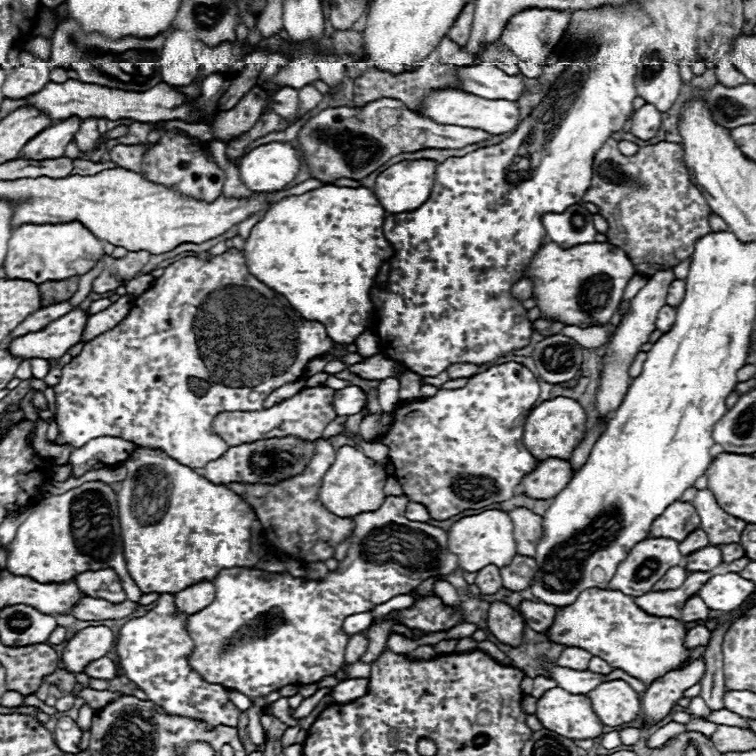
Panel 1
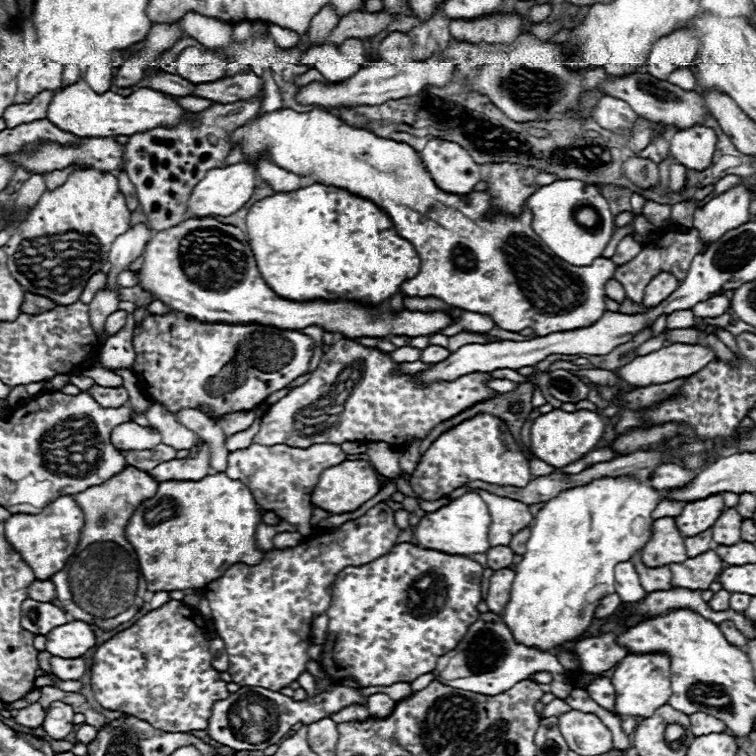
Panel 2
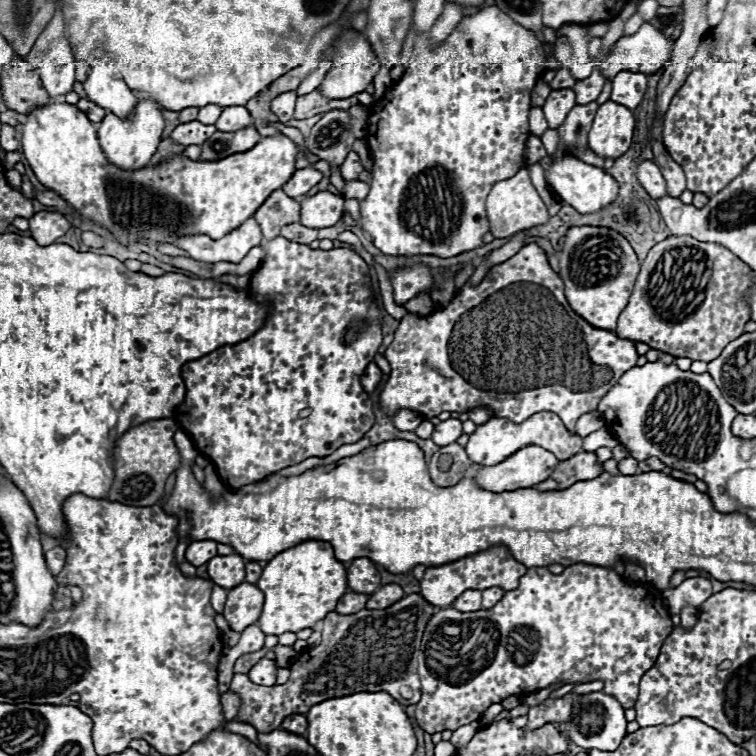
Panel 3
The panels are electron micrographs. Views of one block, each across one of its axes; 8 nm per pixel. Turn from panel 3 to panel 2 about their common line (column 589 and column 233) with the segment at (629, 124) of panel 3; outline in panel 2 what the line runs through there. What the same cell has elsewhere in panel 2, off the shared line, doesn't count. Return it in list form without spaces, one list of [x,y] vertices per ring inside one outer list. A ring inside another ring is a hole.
[[[288,108],[270,112],[238,128],[232,134],[232,140],[234,146],[242,144],[244,154],[248,154],[250,162],[256,160],[256,154],[260,150],[268,148],[280,168],[302,174],[326,186],[344,188],[356,196],[372,200],[378,208],[382,208],[394,222],[396,232],[414,244],[422,262],[420,272],[400,286],[404,298],[434,296],[454,308],[490,316],[494,324],[504,330],[518,332],[522,328],[532,328],[538,336],[584,328],[586,324],[594,324],[594,320],[598,320],[606,312],[606,282],[616,274],[616,264],[612,260],[598,258],[586,268],[558,260],[558,256],[554,256],[554,252],[550,252],[550,248],[546,248],[546,244],[542,244],[542,240],[538,240],[536,232],[532,230],[532,216],[528,208],[514,220],[508,220],[504,216],[494,222],[484,220],[484,214],[490,206],[490,196],[486,192],[442,192],[440,188],[436,188],[434,180],[422,166],[420,156],[408,144],[398,144],[378,138],[372,132],[350,128],[348,124],[320,108],[304,114]]]

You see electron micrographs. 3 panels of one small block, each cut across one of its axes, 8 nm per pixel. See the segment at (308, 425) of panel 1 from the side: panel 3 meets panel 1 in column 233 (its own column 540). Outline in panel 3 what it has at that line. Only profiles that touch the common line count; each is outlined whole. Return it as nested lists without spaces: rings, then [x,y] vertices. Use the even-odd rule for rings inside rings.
[[[538,412],[534,416],[530,416],[528,420],[524,420],[522,424],[514,424],[510,420],[502,420],[502,418],[490,418],[488,422],[480,424],[474,434],[470,434],[470,440],[466,444],[466,452],[468,458],[476,464],[482,466],[494,466],[500,464],[504,458],[512,456],[514,452],[518,452],[518,448],[524,448],[528,444],[536,444],[542,446],[550,452],[554,452],[560,460],[566,460],[574,454],[578,454],[582,450],[582,438],[580,436],[572,436],[566,426],[562,424],[562,420],[558,418],[558,414],[554,412]]]

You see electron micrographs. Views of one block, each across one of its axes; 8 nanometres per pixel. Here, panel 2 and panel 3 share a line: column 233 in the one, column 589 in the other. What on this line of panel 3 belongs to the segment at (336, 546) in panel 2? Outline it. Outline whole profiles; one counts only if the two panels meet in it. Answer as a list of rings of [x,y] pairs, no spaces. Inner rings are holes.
[[[586,564],[568,566],[562,574],[552,574],[546,568],[528,568],[520,578],[520,586],[506,592],[494,608],[478,612],[446,608],[428,620],[418,654],[422,698],[416,704],[416,722],[430,734],[476,722],[490,704],[508,698],[508,680],[522,680],[522,692],[542,690],[560,680],[570,684],[604,680],[606,694],[614,696],[622,708],[632,708],[638,698],[638,680],[654,666],[672,628],[670,614],[662,608],[662,594],[646,582],[630,586],[612,568]]]

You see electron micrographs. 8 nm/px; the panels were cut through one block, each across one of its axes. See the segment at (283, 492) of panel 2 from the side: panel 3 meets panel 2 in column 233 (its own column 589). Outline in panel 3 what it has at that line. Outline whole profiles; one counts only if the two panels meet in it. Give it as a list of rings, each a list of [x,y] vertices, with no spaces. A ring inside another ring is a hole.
[[[578,452],[570,460],[564,460],[564,464],[558,464],[558,468],[552,472],[550,478],[554,478],[560,484],[560,488],[568,488],[574,482],[596,478],[600,476],[600,472],[602,466],[598,464],[594,452]]]

